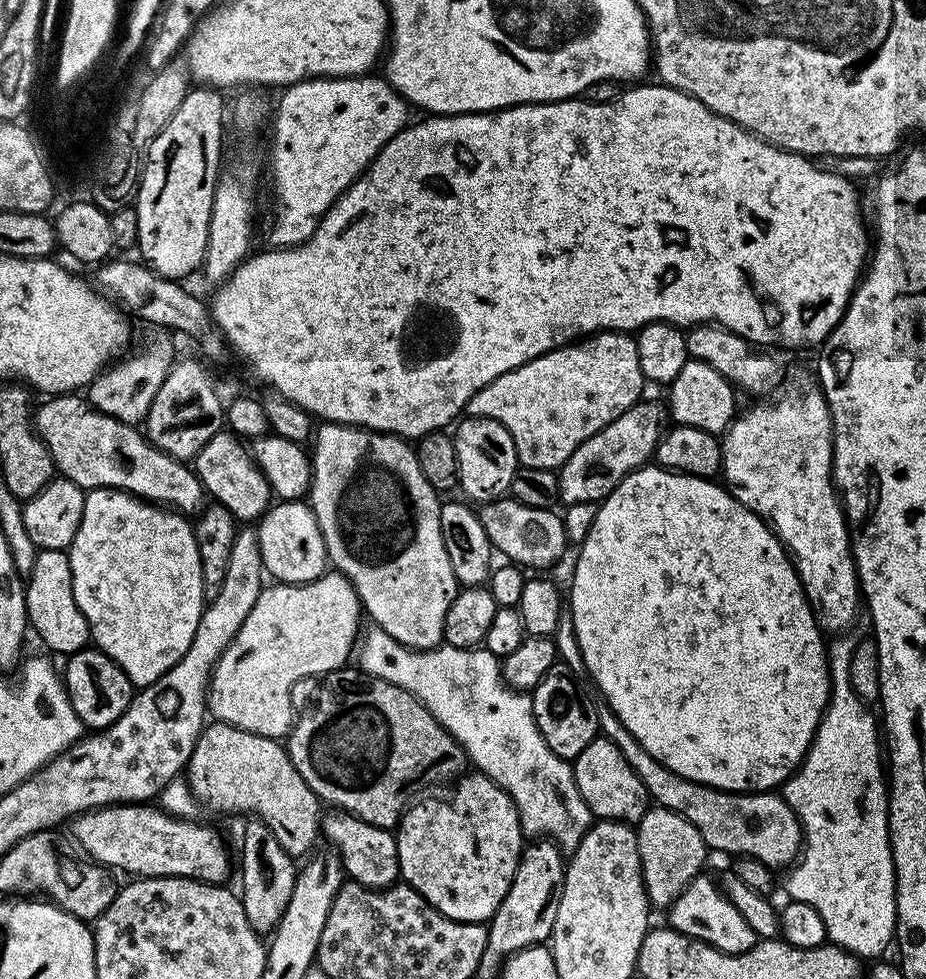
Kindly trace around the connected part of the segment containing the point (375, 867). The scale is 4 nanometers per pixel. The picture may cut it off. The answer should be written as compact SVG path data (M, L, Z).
M332 810L332 812L323 817L322 836L328 839L331 847L340 855L340 861L344 867L347 879L349 881L361 884L367 888L390 888L397 883L400 876L400 863L398 862L398 850L396 849L396 837L387 828L379 828L370 822L362 822L362 818L352 816L349 812Z

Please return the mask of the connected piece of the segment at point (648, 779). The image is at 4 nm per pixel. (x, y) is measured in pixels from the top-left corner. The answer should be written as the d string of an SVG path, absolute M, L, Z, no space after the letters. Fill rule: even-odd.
M607 706L597 707L600 719L600 732L630 762L630 770L642 778L649 797L659 807L668 808L679 816L685 816L702 834L709 849L717 848L720 852L736 852L737 857L752 856L762 861L773 870L784 870L799 857L802 851L802 829L800 819L792 807L784 801L783 795L766 792L723 792L721 788L711 788L693 780L674 774L658 758L646 754L640 743L618 722L618 718Z

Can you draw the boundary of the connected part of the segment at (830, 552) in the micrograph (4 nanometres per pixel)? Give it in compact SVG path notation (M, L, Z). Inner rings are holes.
M808 376L794 381L788 389L785 387L772 398L777 400L756 402L753 408L745 412L743 409L737 415L722 436L720 471L723 487L734 499L742 502L742 506L764 520L784 545L785 552L792 557L792 565L802 582L808 605L816 615L816 623L825 633L840 634L851 629L848 627L855 622L856 611L862 608L862 593L856 575L856 559L852 556L852 542L848 538L844 506L832 478L832 415L819 383Z

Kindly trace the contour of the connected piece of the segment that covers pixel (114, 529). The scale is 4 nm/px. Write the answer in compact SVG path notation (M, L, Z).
M94 488L85 495L78 534L74 534L74 542L66 551L70 562L70 578L74 586L74 602L78 602L78 610L82 610L86 618L91 643L101 652L105 652L131 678L133 685L153 684L158 678L162 678L162 674L166 674L166 670L173 668L182 658L182 654L190 650L190 642L194 642L194 634L198 630L198 622L202 618L206 603L202 590L202 558L198 558L198 542L193 521L187 515L141 500L139 496L132 496L128 492L119 492L117 488Z

